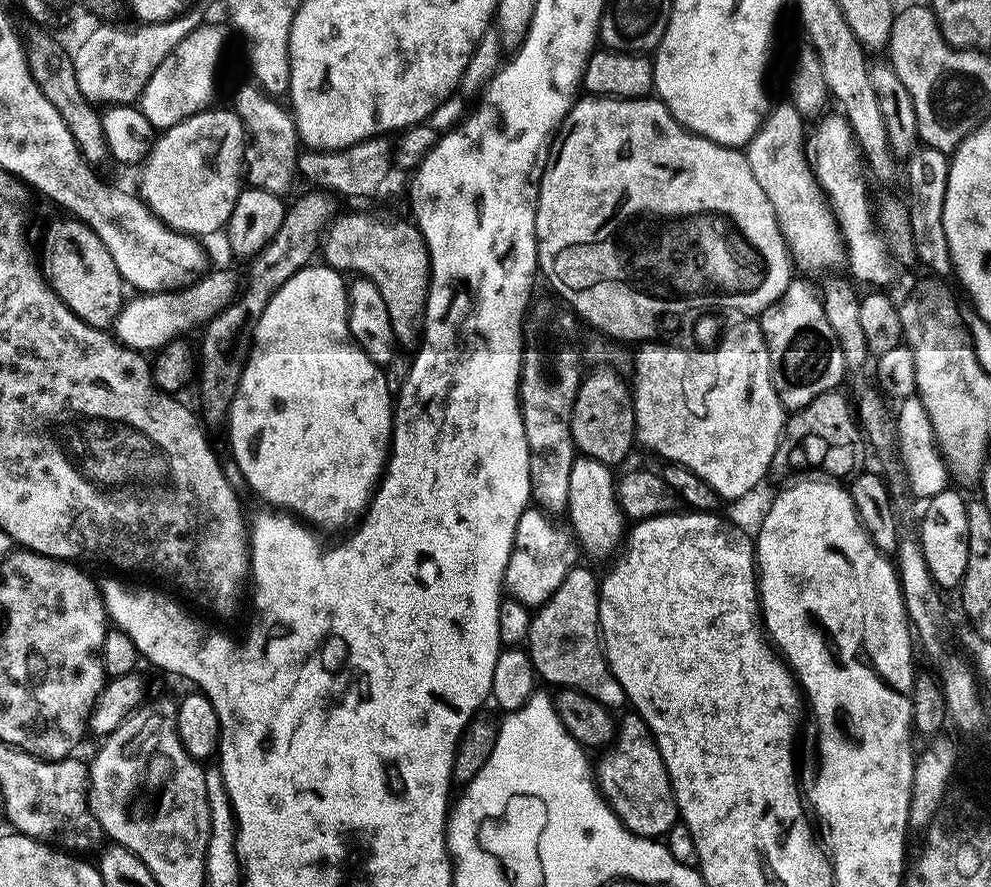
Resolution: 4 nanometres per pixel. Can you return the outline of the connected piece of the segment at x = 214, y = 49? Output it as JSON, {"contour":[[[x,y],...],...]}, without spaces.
{"contour":[[[201,23],[199,28],[182,38],[176,49],[166,54],[162,66],[154,70],[138,101],[141,114],[150,121],[153,129],[167,130],[205,111],[215,101],[212,99],[216,96],[216,75],[220,72],[220,63],[224,60],[224,43],[228,40],[229,29],[225,28],[220,24]]]}

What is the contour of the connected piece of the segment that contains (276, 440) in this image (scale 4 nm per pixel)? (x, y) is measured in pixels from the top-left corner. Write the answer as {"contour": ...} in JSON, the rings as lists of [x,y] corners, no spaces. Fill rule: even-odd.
{"contour":[[[323,262],[309,263],[307,268],[300,268],[270,298],[266,310],[254,322],[252,349],[244,360],[244,369],[238,382],[238,390],[228,409],[228,444],[232,447],[232,456],[244,475],[244,480],[265,500],[265,505],[276,510],[295,514],[309,525],[320,528],[344,528],[355,525],[365,515],[372,493],[384,474],[384,465],[388,462],[388,449],[392,446],[392,418],[394,415],[394,392],[388,389],[388,380],[384,377],[385,369],[370,362],[366,350],[350,334],[348,325],[348,284],[345,277],[336,269]]]}

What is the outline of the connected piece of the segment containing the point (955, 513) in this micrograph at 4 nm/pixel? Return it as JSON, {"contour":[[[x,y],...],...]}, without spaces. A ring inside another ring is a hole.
{"contour":[[[949,486],[926,500],[923,505],[924,517],[920,520],[920,532],[918,531],[926,566],[930,566],[930,574],[936,587],[941,590],[959,589],[966,574],[966,558],[970,558],[970,525],[966,519],[968,500],[960,497],[954,488]]]}

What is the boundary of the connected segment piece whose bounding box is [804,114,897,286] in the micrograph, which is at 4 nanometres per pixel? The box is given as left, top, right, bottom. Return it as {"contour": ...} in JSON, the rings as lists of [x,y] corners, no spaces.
{"contour":[[[821,115],[813,128],[811,125],[804,142],[804,153],[808,156],[808,165],[812,167],[812,173],[816,175],[824,197],[832,208],[836,227],[840,229],[840,237],[844,240],[846,268],[852,271],[851,279],[872,284],[868,286],[884,286],[880,284],[888,284],[895,278],[897,265],[877,225],[873,201],[868,201],[868,184],[864,181],[862,156],[852,128],[843,115],[835,115]]]}

